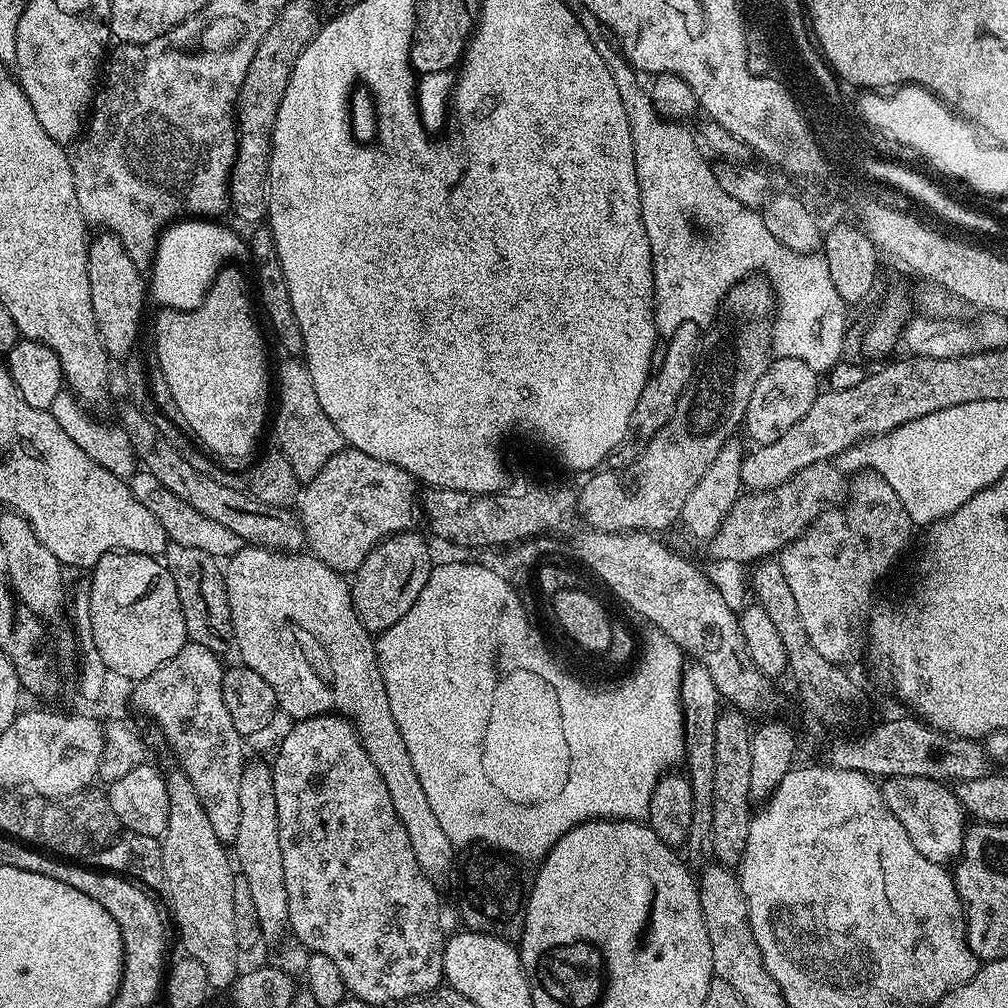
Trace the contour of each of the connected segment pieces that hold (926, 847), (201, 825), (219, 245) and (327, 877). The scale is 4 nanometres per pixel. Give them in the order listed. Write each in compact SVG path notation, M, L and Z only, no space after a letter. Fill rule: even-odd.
M890 776L879 785L879 789L890 814L902 822L902 830L910 834L910 842L914 842L914 850L918 850L922 858L947 865L959 857L960 851L964 849L966 813L955 791L947 783L930 778Z
M179 770L167 773L164 781L168 795L168 825L162 837L161 850L168 908L180 931L183 951L202 962L209 985L213 989L231 989L242 972L242 953L234 932L233 895L237 873L229 849L220 841L218 834L214 834L204 801L194 790L194 782L190 782L187 774Z
M184 218L164 229L156 246L156 254L150 265L150 296L160 303L161 309L176 308L179 312L188 312L197 308L206 298L214 278L221 268L229 262L236 262L240 255L245 255L246 240L236 232L231 232L224 222L213 222L208 218Z
M325 714L323 716L311 716L305 720L297 720L291 725L293 728L284 736L284 741L280 744L280 749L276 752L276 761L271 761L270 767L273 776L275 805L278 810L278 841L279 849L282 850L282 865L285 875L286 895L289 899L289 920L291 935L295 938L309 953L317 952L318 954L326 954L326 958L332 959L338 966L339 972L342 974L342 982L348 987L349 993L355 999L366 1002L369 1006L376 1004L396 1004L399 1005L405 1000L414 1000L417 996L427 996L430 992L435 992L441 987L444 980L444 941L446 932L440 929L440 896L436 893L436 888L431 879L424 875L423 870L418 866L418 858L414 858L414 849L410 847L410 838L406 834L406 826L402 826L402 822L398 818L398 813L394 811L394 802L390 800L390 790L386 790L386 782L382 782L382 774L378 770L378 766L374 766L374 762L370 762L370 754L366 754L366 750L360 744L360 736L356 732L356 726L348 719L347 716L339 714Z

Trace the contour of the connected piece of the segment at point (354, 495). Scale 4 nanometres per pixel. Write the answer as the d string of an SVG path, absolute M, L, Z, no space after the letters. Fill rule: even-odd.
M346 446L341 452L334 454L334 458L330 458L330 462L326 462L326 466L322 466L322 470L315 476L315 478L307 481L307 483L303 485L302 491L298 497L298 509L300 508L300 512L298 511L298 519L301 528L304 529L304 539L306 541L307 551L326 566L330 566L335 572L341 574L355 574L355 572L362 566L366 554L370 554L370 550L374 545L381 544L388 536L393 536L399 532L407 532L417 527L416 516L418 520L422 508L418 503L418 492L416 496L416 488L418 489L417 481L409 474L409 472L402 471L397 464L391 464L385 460L379 460L370 454L362 454L362 450Z

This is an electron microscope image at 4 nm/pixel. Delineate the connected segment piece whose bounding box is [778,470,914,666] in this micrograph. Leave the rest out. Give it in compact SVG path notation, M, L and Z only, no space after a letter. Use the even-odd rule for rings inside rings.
M860 470L853 476L856 477L853 480L851 477L846 503L824 509L797 540L787 544L778 554L782 574L786 574L786 583L794 593L794 602L798 602L798 615L802 617L810 643L818 654L822 654L822 658L826 658L826 662L841 666L848 666L859 656L861 659L866 648L866 617L873 607L872 595L876 592L876 583L895 566L896 559L903 554L914 531L906 506L902 506L902 498L894 494L886 478L871 470Z

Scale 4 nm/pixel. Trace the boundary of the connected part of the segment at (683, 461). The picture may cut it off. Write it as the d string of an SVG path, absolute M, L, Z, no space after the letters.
M763 274L744 277L724 295L718 309L719 319L703 333L700 341L700 355L696 362L696 373L704 376L704 380L700 380L700 400L696 400L696 384L690 381L678 398L670 422L666 422L666 426L662 426L662 430L650 438L644 453L630 467L623 470L596 470L587 477L588 485L581 490L580 496L578 492L578 512L588 519L589 529L598 532L642 531L660 534L663 528L681 519L684 501L701 481L724 444L733 437L732 431L743 425L746 406L750 406L750 394L754 394L754 386L768 369L773 355L772 326L777 308L772 283Z

